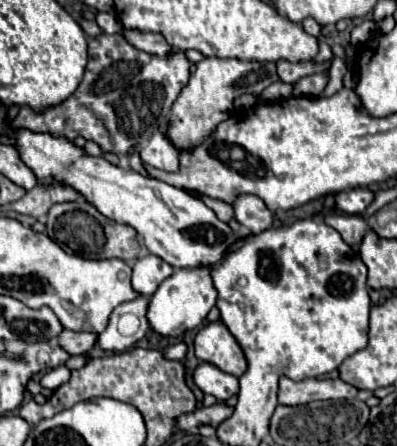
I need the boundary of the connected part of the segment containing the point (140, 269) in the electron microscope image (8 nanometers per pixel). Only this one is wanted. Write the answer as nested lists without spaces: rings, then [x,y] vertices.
[[[146,255],[142,259],[136,261],[134,271],[132,271],[132,289],[138,295],[152,295],[158,285],[172,275],[172,267],[166,265],[166,261],[162,261],[160,257],[154,255]]]

